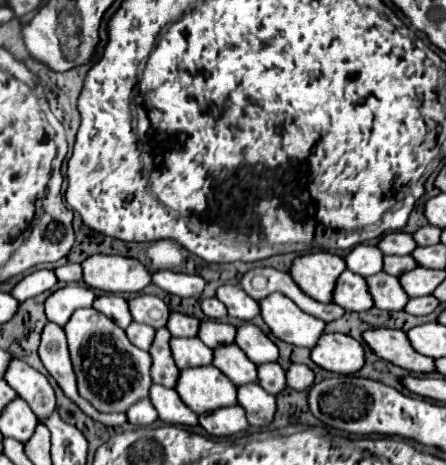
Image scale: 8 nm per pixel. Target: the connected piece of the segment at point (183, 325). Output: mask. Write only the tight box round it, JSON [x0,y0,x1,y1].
[167,312,201,338]

